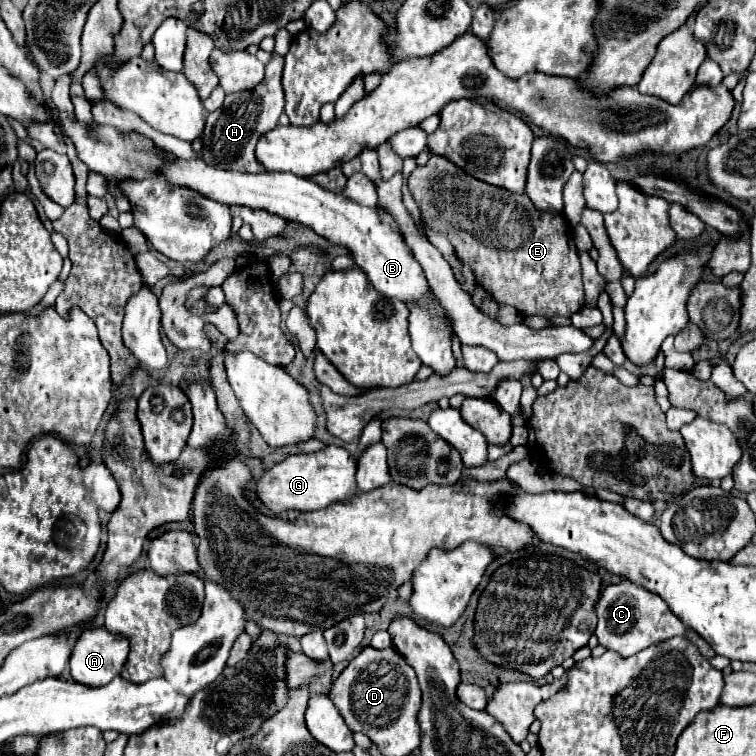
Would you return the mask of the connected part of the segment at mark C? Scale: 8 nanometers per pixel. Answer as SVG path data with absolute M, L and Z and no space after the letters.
M621 580L619 584L607 586L595 606L595 612L599 618L599 624L595 628L595 636L597 636L599 644L605 646L607 650L619 652L621 656L633 656L635 652L639 652L651 644L663 642L667 638L673 638L673 636L689 638L693 644L697 644L699 652L707 660L711 660L715 656L711 646L693 628L683 624L683 620L671 612L671 608L665 604L663 598L659 598L659 594L649 592L643 586L633 584L629 580Z

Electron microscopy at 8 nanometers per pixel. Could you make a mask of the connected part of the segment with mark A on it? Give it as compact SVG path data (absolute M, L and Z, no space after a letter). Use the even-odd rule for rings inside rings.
M91 628L85 630L71 652L71 660L69 660L69 674L73 678L73 682L77 684L85 684L91 688L99 688L107 682L111 682L111 678L119 676L123 666L125 666L125 658L129 654L129 642L123 636L111 634L105 628Z

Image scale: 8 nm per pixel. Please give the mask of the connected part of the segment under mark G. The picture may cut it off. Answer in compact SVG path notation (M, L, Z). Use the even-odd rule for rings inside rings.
M327 445L325 450L313 454L287 456L285 460L263 472L263 476L255 482L255 492L263 506L273 512L273 516L279 516L281 512L287 510L299 512L321 510L331 502L347 500L353 494L357 494L355 460L345 448L335 445Z

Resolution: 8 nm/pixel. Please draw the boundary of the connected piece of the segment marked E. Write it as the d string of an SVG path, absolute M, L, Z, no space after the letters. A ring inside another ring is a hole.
M431 156L427 166L415 168L409 176L409 190L427 218L427 224L449 238L455 254L461 262L467 262L475 270L475 276L487 292L501 304L513 306L523 316L571 316L583 306L583 282L579 254L571 238L571 228L561 214L543 214L535 210L525 194L511 194L509 190L483 184L477 178L461 172L447 158Z

